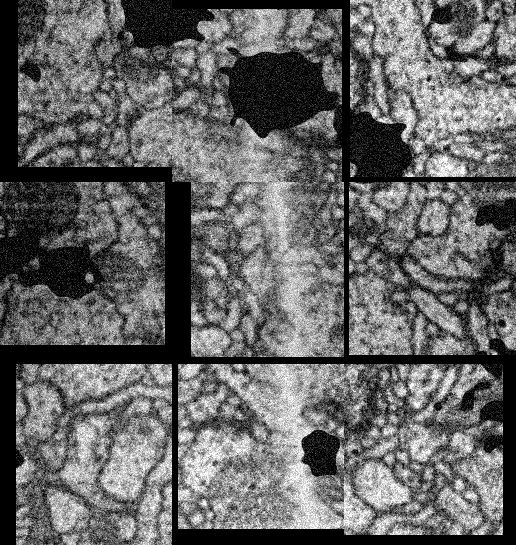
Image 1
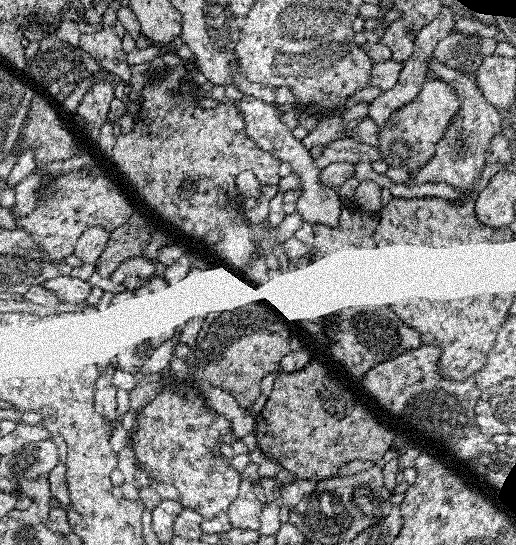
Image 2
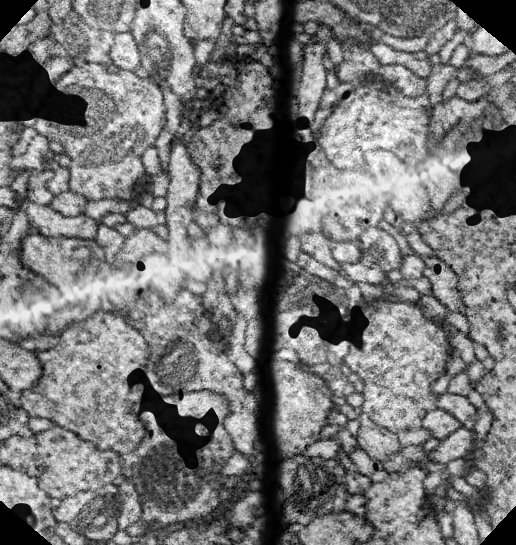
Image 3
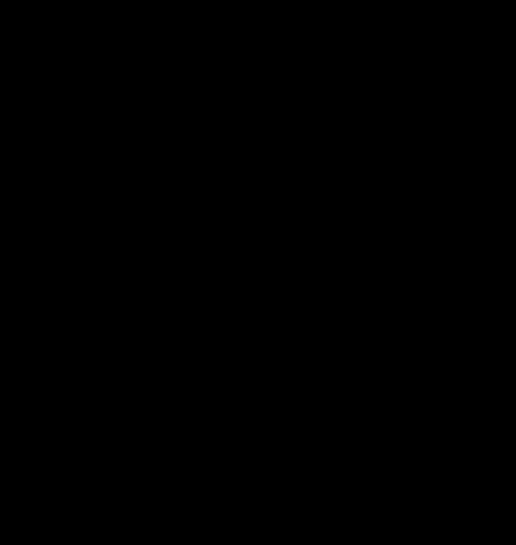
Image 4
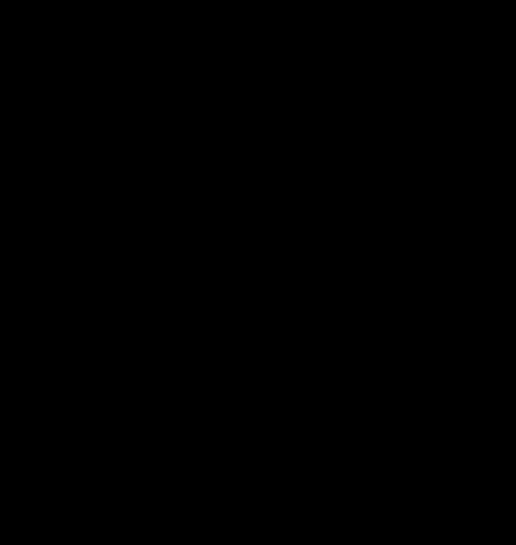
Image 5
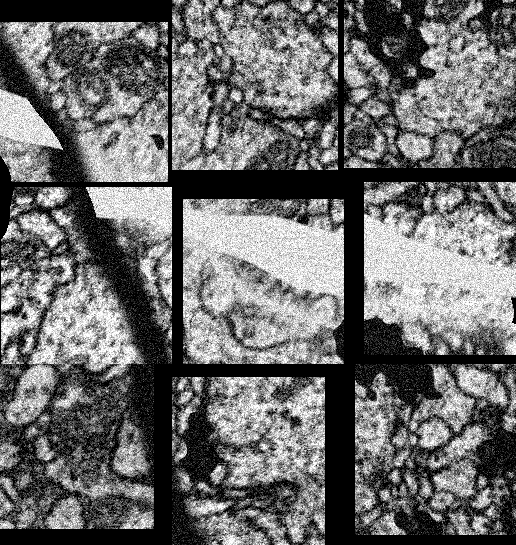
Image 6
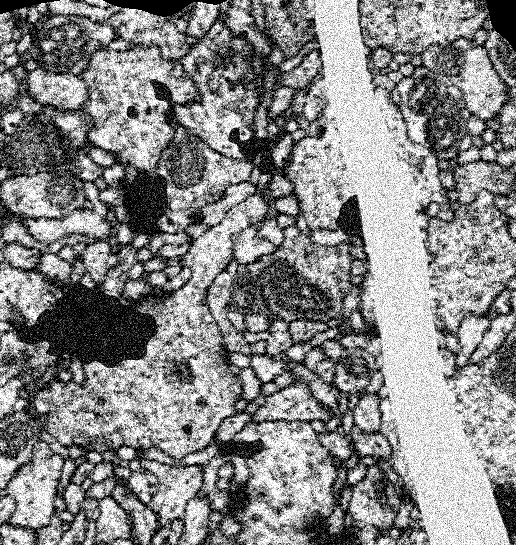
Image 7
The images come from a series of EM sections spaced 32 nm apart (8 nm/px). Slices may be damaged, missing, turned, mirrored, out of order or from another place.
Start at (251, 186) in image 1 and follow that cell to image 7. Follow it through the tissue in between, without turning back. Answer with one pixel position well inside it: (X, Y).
(288, 206)

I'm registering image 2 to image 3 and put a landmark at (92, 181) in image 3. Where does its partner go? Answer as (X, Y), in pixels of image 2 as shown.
(349, 73)

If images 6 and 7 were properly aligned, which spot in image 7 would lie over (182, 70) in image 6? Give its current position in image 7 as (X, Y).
(427, 179)

